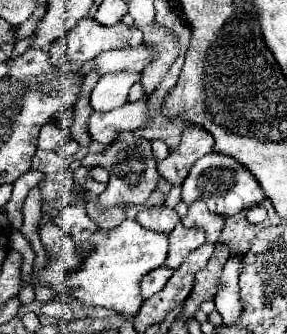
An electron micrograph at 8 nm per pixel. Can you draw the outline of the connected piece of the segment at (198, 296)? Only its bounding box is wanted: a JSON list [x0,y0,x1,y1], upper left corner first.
[184,243,230,317]

